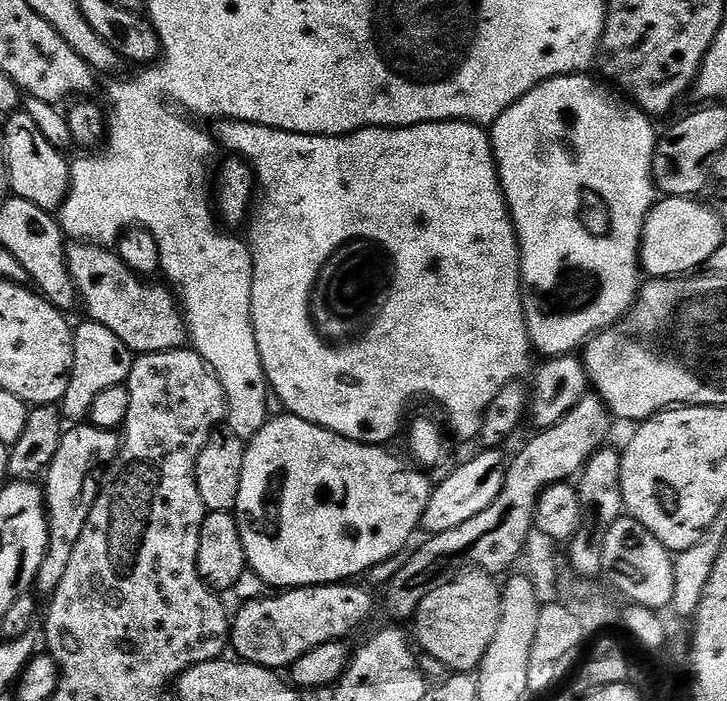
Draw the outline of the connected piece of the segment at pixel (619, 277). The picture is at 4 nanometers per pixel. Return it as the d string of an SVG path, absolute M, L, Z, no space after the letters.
M588 74L555 76L534 86L534 90L530 90L518 102L510 105L490 128L492 153L496 155L496 171L500 174L504 201L508 203L508 213L512 216L512 225L516 227L516 240L520 244L520 297L524 303L524 321L528 327L531 347L535 351L537 348L544 358L575 353L596 333L623 320L632 303L636 301L636 294L642 283L640 234L649 210L658 199L658 189L652 176L658 132L652 129L651 117L631 101L618 95L611 87L605 86L599 79L591 80L590 77Z

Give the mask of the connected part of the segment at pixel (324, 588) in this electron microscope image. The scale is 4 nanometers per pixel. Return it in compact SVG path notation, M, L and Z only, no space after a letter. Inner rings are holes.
M341 582L335 584L315 584L312 587L302 587L302 588L289 588L287 590L281 591L279 594L268 594L264 596L263 599L251 600L248 603L241 603L239 605L240 613L235 613L234 619L230 624L230 648L231 651L236 651L235 655L239 657L243 663L246 664L260 664L263 668L271 668L273 670L284 670L287 669L294 661L296 661L301 652L309 652L314 650L318 646L327 644L329 642L340 642L348 636L352 631L355 630L359 624L364 624L372 616L372 596L367 592L369 589L367 587L359 588L356 582Z

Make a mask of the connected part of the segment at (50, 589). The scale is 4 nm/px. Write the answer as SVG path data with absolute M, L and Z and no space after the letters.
M76 422L69 428L72 428L69 432L68 429L61 431L58 451L42 476L44 512L48 516L48 553L36 575L34 588L44 598L51 597L58 590L62 574L66 574L66 566L70 566L74 546L78 538L82 538L82 526L86 526L86 518L90 518L98 491L97 481L92 481L92 475L114 463L122 443L121 433L111 428L99 428L87 422Z

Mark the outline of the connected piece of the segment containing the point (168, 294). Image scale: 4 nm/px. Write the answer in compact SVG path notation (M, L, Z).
M69 243L64 257L82 308L84 304L83 315L118 334L133 354L165 352L189 343L188 325L184 323L184 313L171 287L163 283L148 284L152 282L145 282L132 272L115 251L98 244Z

